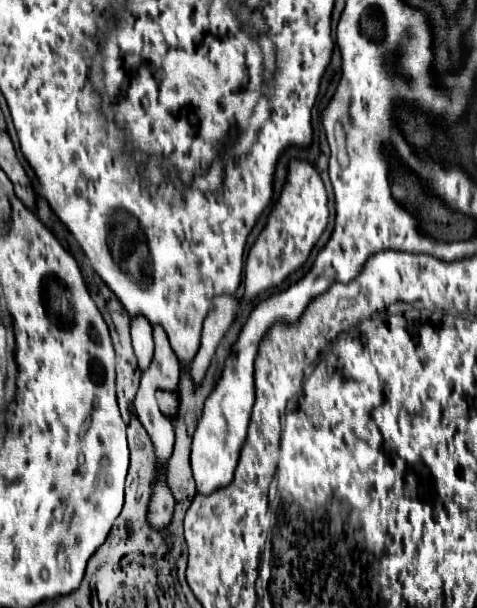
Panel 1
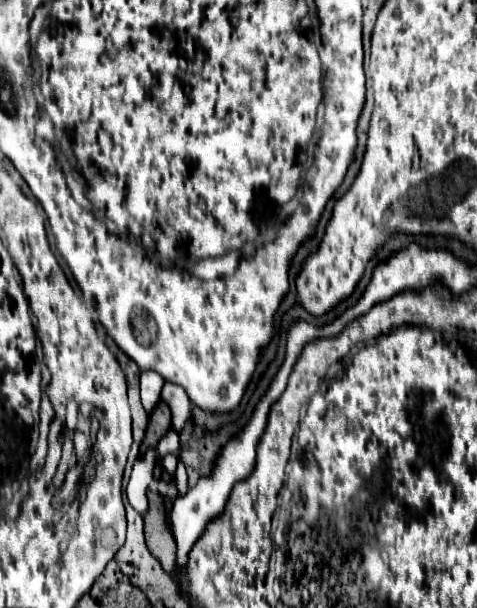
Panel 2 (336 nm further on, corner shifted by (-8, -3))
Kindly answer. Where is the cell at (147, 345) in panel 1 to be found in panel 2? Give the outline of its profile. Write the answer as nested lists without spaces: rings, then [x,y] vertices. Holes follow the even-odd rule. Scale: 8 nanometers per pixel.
[[[142,371],[142,375],[140,375],[140,393],[142,393],[142,405],[148,413],[160,401],[162,385],[164,385],[164,379],[156,371]]]

